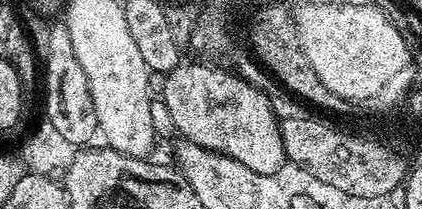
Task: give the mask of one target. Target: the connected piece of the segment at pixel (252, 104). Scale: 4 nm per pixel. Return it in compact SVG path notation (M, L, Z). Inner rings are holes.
M199 61L186 63L179 62L176 69L165 72L160 96L167 103L168 110L175 121L177 134L185 142L195 143L209 151L215 151L221 155L232 157L240 161L240 165L248 165L252 173L264 173L277 176L282 163L287 162L284 141L282 140L282 128L279 116L274 116L274 107L266 100L265 90L259 89L248 80L228 71L222 71L216 67L206 67Z

